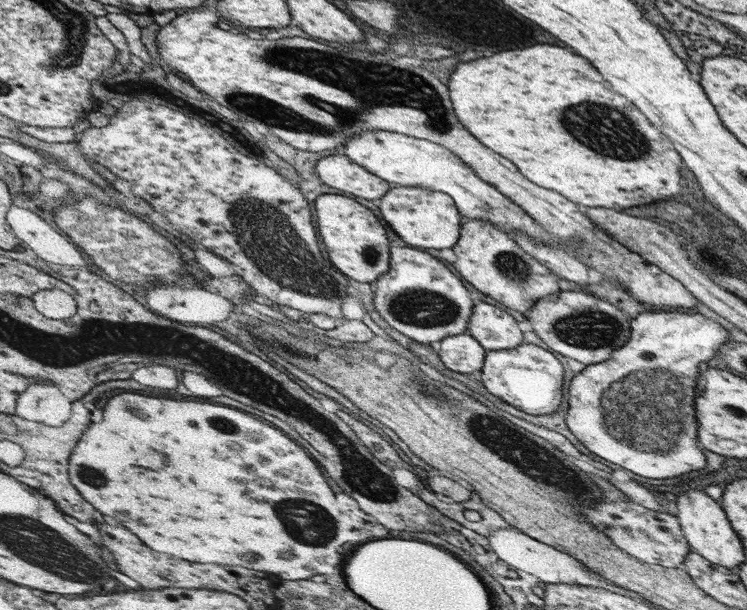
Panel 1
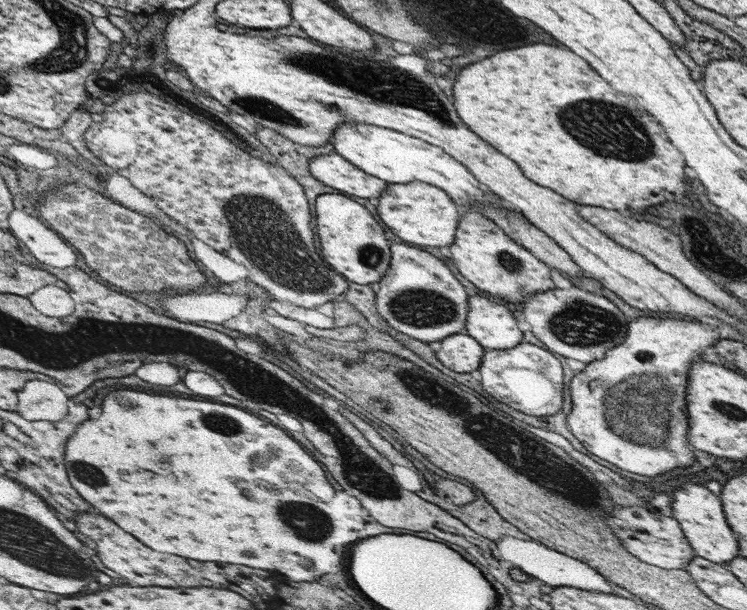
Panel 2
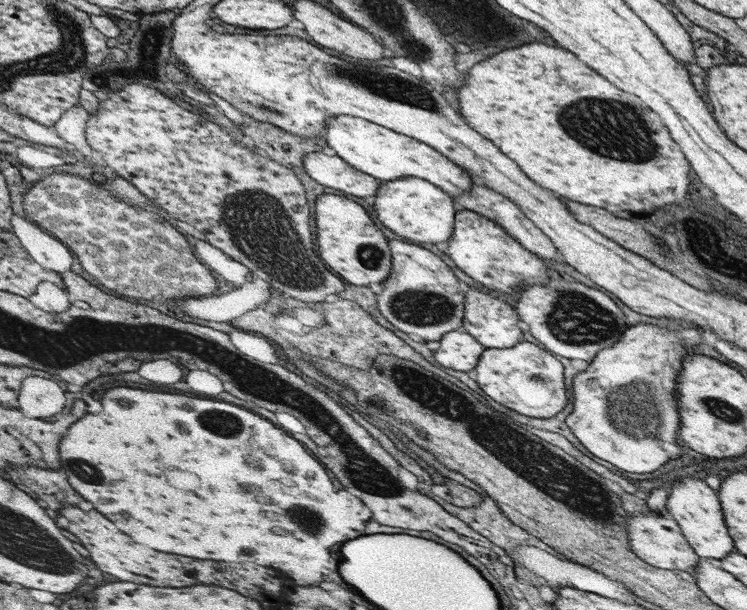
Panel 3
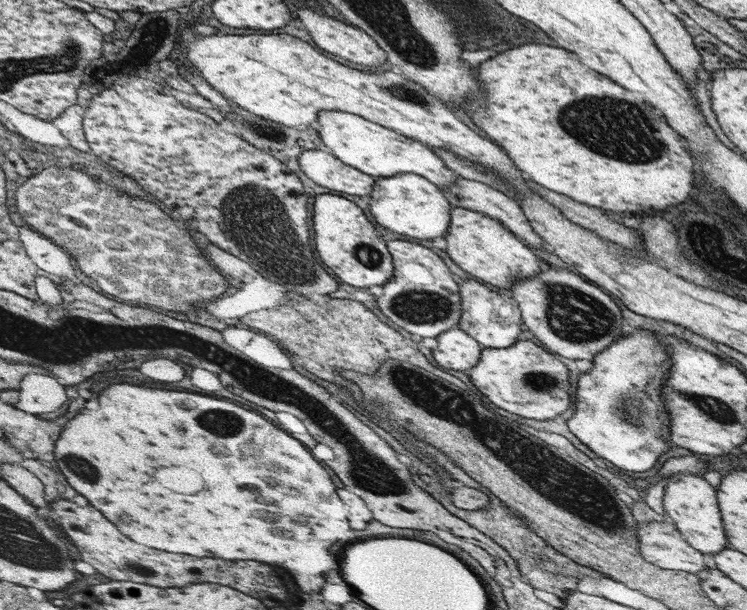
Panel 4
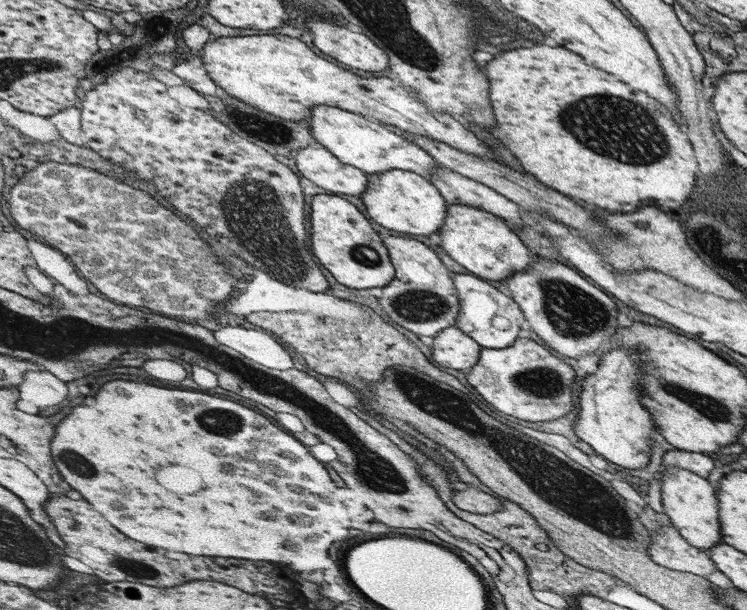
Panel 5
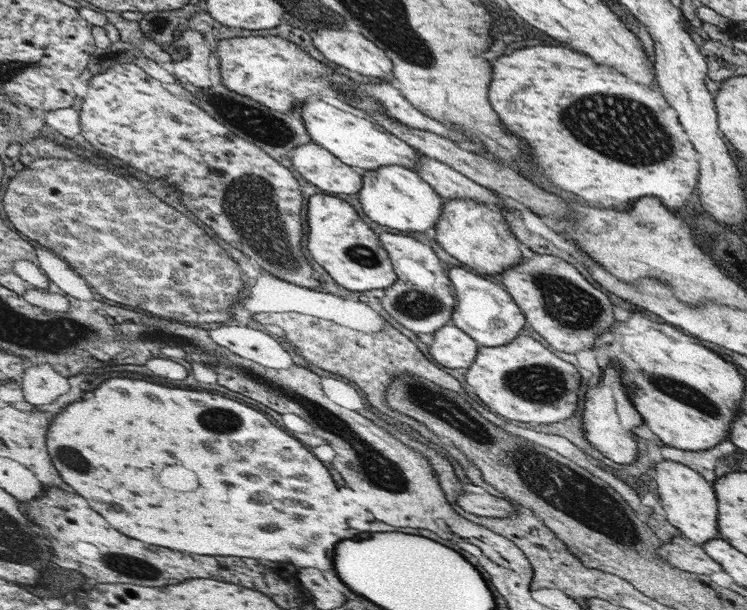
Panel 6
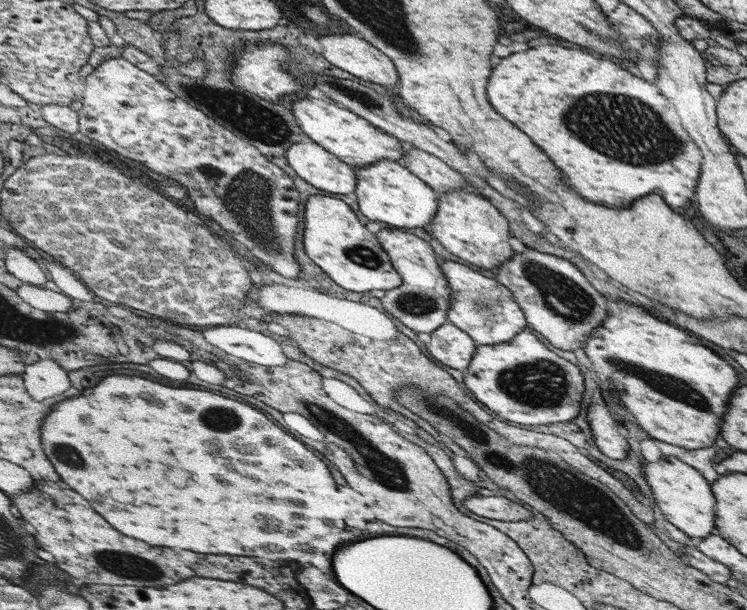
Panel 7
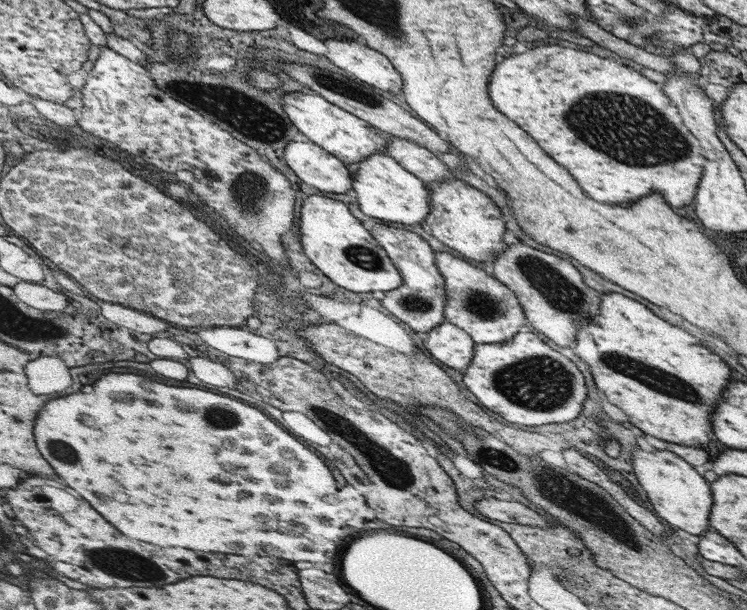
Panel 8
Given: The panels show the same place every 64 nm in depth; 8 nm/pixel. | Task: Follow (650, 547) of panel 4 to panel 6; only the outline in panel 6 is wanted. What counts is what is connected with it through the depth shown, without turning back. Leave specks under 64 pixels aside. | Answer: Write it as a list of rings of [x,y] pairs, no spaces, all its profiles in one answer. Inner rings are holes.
[[[682,535],[672,536],[657,551],[662,560],[680,570],[708,576],[723,570],[718,562],[705,553],[701,545],[688,541]]]

